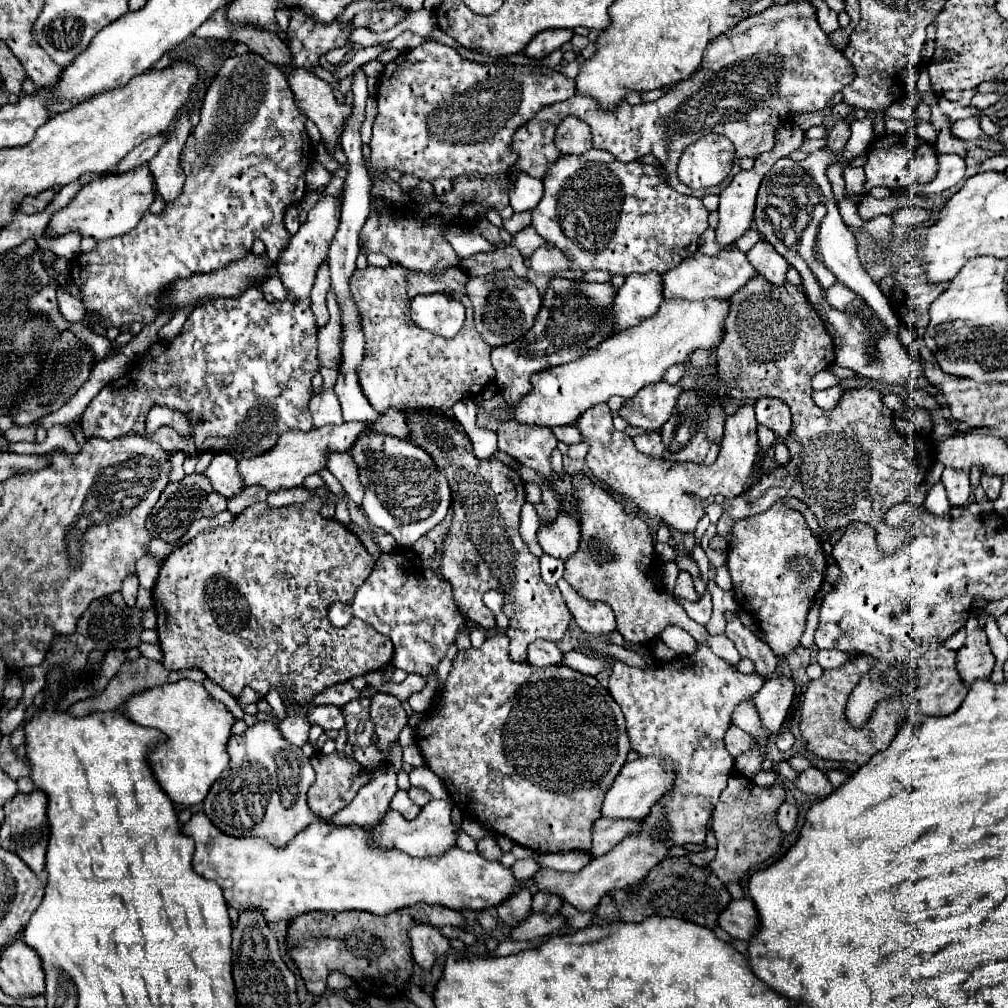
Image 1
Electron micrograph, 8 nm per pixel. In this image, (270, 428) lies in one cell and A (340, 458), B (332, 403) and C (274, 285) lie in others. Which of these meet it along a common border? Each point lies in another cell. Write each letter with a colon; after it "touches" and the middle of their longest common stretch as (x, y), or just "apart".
A: apart
B: touches (309, 411)
C: touches (284, 286)

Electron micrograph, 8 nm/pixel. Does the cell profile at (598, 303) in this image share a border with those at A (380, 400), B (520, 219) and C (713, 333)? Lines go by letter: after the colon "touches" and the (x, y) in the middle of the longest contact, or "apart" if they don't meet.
A: touches (492, 365)
B: apart
C: touches (560, 365)

